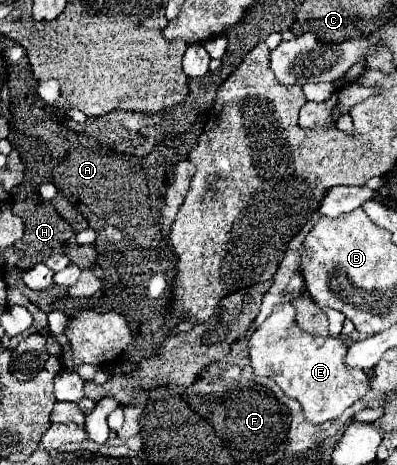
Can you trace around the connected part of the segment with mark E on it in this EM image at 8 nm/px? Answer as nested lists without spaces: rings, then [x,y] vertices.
[[[290,301],[278,303],[270,317],[256,329],[248,341],[248,357],[256,375],[274,379],[282,391],[302,403],[304,415],[312,423],[336,419],[358,397],[368,391],[368,377],[364,371],[350,371],[344,367],[346,345],[334,337],[312,337],[296,323],[296,309]]]

